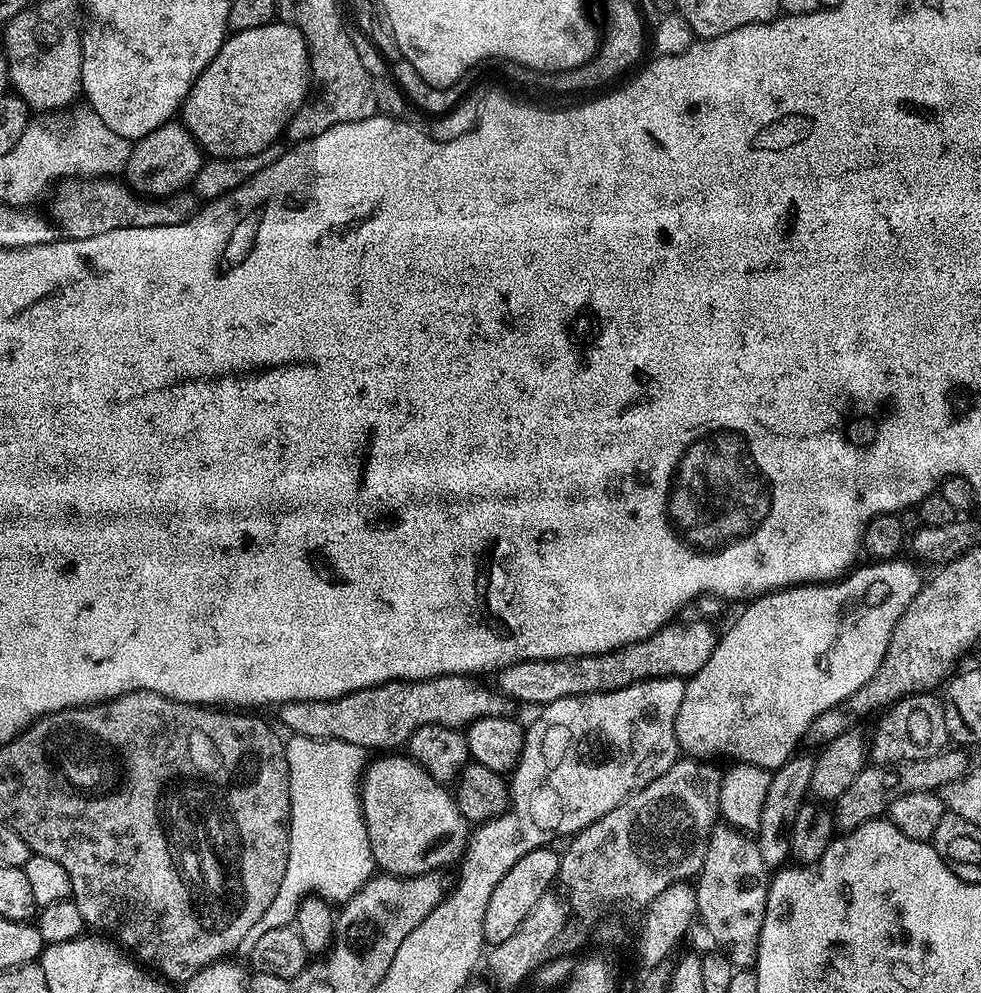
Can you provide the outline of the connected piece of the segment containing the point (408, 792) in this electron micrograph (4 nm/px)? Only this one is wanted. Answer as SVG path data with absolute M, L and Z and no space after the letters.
M382 754L376 762L365 767L360 785L360 809L364 812L364 825L370 838L370 850L377 869L385 873L410 877L424 875L436 869L455 865L468 845L470 825L458 810L455 795L445 785L438 783L416 760L407 754Z

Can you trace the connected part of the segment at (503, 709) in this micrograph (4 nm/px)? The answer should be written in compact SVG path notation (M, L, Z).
M439 676L436 680L391 680L389 684L379 684L366 690L358 690L354 694L346 694L337 700L311 700L298 702L291 700L289 704L279 705L280 720L289 729L289 733L298 736L309 736L315 740L341 740L365 750L396 750L407 745L408 739L422 726L444 726L446 728L467 729L475 720L487 716L509 715L510 701L501 696L499 691L488 688L475 688L472 682L459 676Z

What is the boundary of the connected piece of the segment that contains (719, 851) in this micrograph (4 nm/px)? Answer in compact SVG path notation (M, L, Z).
M731 826L713 828L708 838L704 865L694 884L700 922L706 926L713 940L720 944L723 955L738 970L755 965L770 883L770 870L762 862L759 845L747 838L743 831Z

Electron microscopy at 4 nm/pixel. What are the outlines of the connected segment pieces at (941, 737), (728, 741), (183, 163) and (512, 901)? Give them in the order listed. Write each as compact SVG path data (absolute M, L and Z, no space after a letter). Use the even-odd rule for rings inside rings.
M913 694L905 696L903 700L897 700L883 713L880 725L876 728L872 740L870 736L870 756L877 764L902 764L905 760L921 760L937 756L949 747L948 731L946 730L946 718L944 717L944 705L939 695Z
M882 561L869 563L860 569L853 569L849 575L835 582L827 584L796 585L795 588L779 589L773 593L765 593L755 597L731 624L730 628L716 641L715 650L711 652L706 665L702 670L695 673L685 683L682 703L678 708L674 730L676 741L680 746L681 753L693 759L711 759L712 756L728 756L736 762L749 764L775 770L780 768L797 751L797 744L808 733L814 718L820 717L828 709L843 705L850 697L862 688L874 676L881 665L882 658L889 646L890 634L897 624L898 618L905 612L904 588L896 588L896 580L888 584L884 580L884 568Z
M169 122L132 144L132 153L122 176L128 187L141 197L163 198L185 191L205 159L205 153L183 123Z
M549 846L530 850L530 854L518 858L518 862L510 866L502 882L494 886L494 894L490 894L484 919L484 939L489 945L495 946L506 942L506 938L510 938L510 934L514 934L518 926L522 926L526 914L534 910L535 903L553 887L551 884L557 883L560 875L561 853L555 852L554 849L555 847Z

